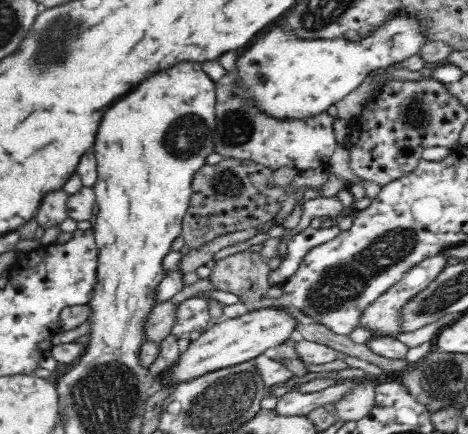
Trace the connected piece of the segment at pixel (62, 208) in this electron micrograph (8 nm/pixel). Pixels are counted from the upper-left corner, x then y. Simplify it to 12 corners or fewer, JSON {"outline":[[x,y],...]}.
{"outline":[[64,189],[42,195],[38,225],[56,228],[67,218]]}

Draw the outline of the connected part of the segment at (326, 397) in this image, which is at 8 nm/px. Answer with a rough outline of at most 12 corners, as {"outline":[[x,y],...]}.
{"outline":[[356,381],[330,385],[320,392],[287,392],[273,414],[305,416],[333,403]]}

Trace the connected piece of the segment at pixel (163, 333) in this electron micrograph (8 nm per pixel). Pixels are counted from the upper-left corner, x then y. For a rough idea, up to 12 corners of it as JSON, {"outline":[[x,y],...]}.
{"outline":[[175,304],[154,305],[143,320],[143,340],[161,343],[171,334]]}

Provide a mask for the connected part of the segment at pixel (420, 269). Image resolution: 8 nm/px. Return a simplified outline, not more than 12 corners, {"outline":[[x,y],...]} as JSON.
{"outline":[[426,258],[379,296],[360,324],[396,336],[401,308],[450,264]]}

